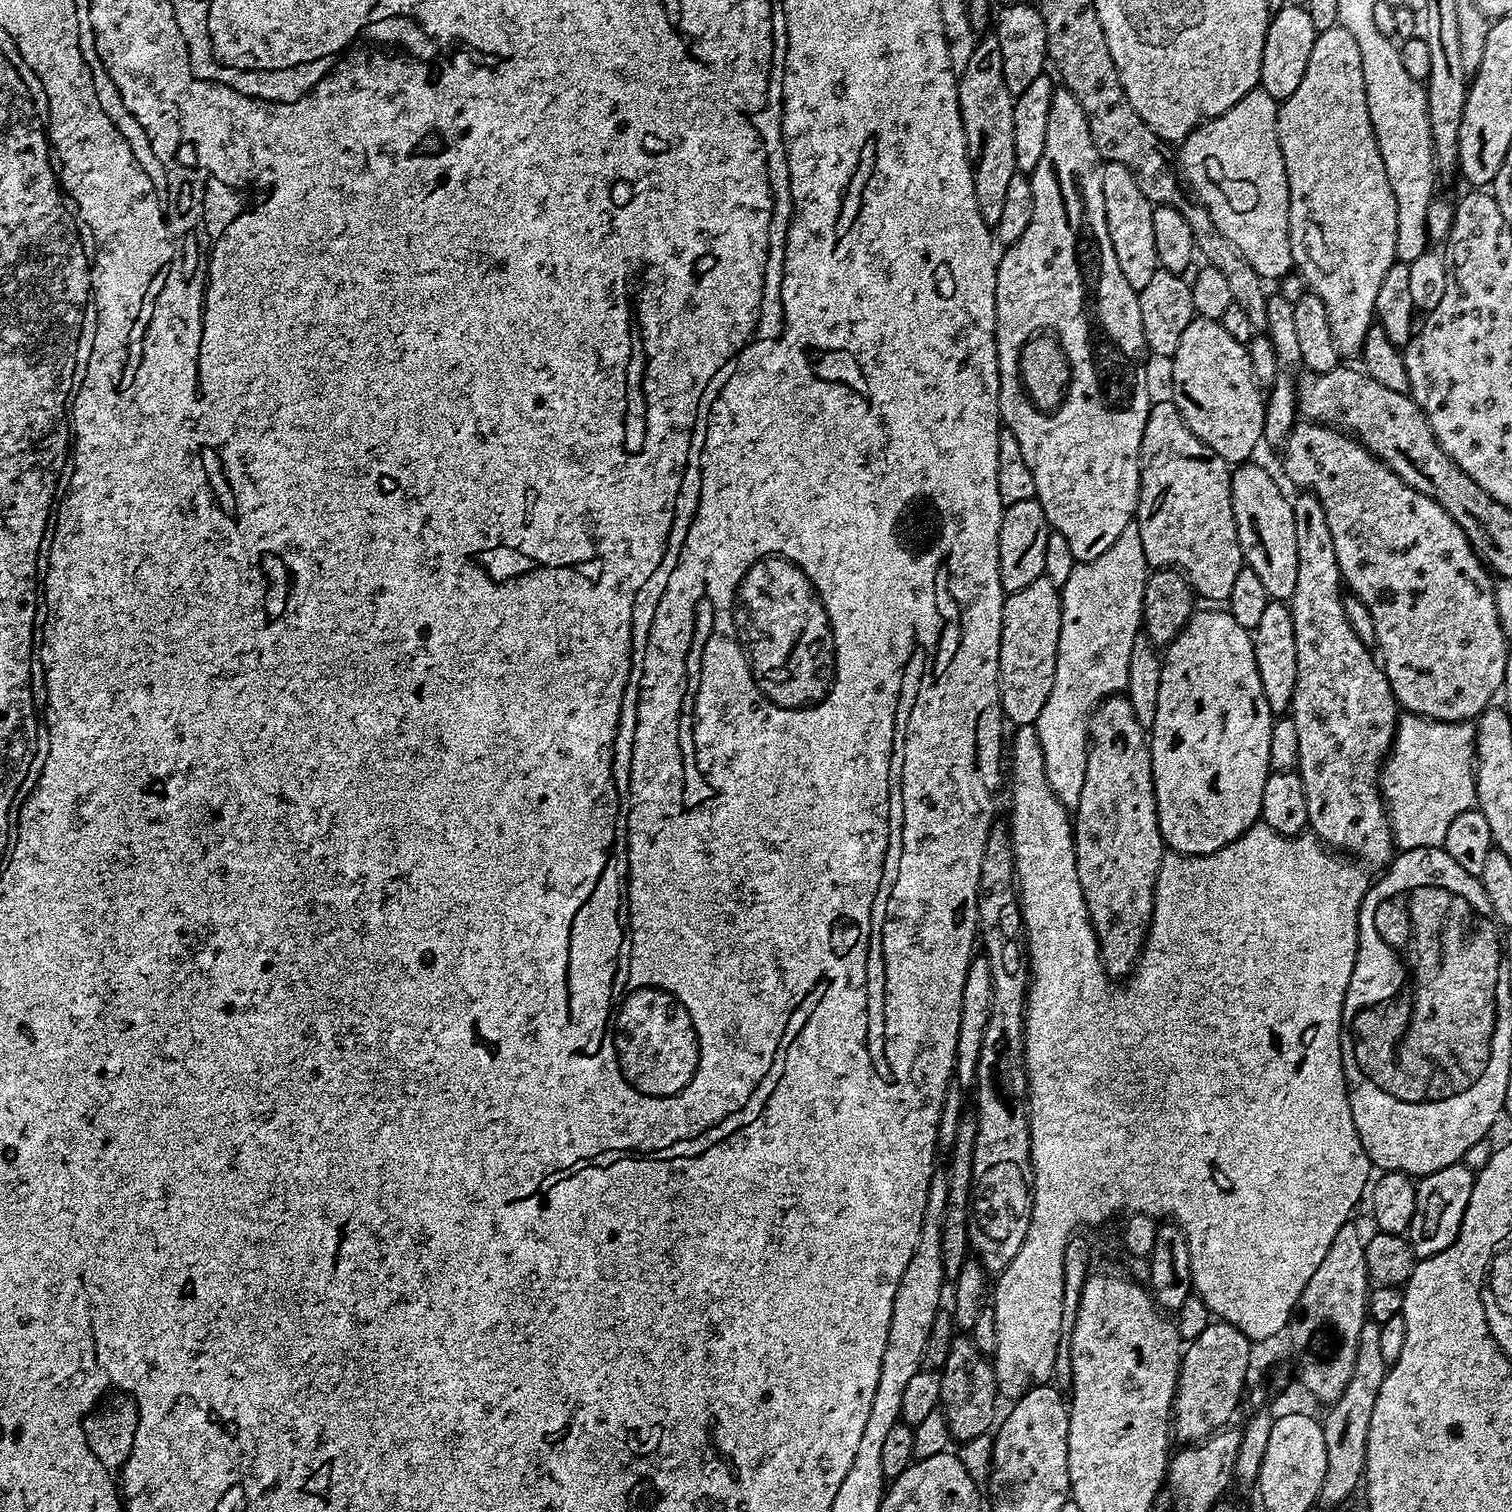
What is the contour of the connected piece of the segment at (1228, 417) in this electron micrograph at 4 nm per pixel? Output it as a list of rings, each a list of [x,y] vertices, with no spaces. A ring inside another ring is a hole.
[[[1193,318],[1170,364],[1170,399],[1188,429],[1229,465],[1239,466],[1251,461],[1252,451],[1262,444],[1266,400],[1261,385],[1252,377],[1247,347],[1234,342],[1219,322]]]

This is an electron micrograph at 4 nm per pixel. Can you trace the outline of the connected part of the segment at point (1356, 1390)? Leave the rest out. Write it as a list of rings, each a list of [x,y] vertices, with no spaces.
[[[1365,1322],[1358,1342],[1358,1358],[1354,1362],[1354,1374],[1350,1374],[1350,1382],[1335,1404],[1322,1416],[1324,1441],[1326,1442],[1326,1478],[1322,1482],[1319,1503],[1328,1508],[1336,1508],[1352,1491],[1362,1484],[1364,1463],[1366,1462],[1366,1446],[1370,1430],[1370,1414],[1374,1414],[1374,1402],[1378,1398],[1378,1390],[1382,1390],[1384,1375],[1389,1364],[1382,1362],[1378,1334],[1380,1325]]]

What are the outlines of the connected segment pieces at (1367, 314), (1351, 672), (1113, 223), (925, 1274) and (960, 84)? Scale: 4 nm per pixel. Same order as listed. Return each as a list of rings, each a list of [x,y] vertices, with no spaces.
[[[1333,26],[1317,35],[1314,50],[1310,50],[1310,62],[1306,65],[1306,74],[1302,74],[1302,82],[1298,90],[1290,94],[1278,108],[1276,118],[1278,142],[1284,155],[1288,193],[1290,194],[1290,214],[1288,215],[1288,241],[1292,247],[1292,262],[1303,277],[1305,285],[1326,306],[1326,314],[1330,318],[1330,332],[1334,334],[1334,342],[1338,346],[1341,357],[1354,357],[1361,351],[1367,331],[1374,323],[1378,290],[1382,287],[1382,278],[1386,278],[1386,270],[1397,263],[1396,235],[1398,234],[1398,206],[1394,198],[1394,190],[1390,190],[1390,178],[1386,174],[1386,166],[1382,154],[1378,150],[1378,142],[1374,138],[1374,126],[1370,122],[1370,110],[1366,106],[1366,82],[1362,82],[1362,58],[1358,55],[1358,42],[1354,42],[1354,34],[1350,30]]]
[[[1304,490],[1299,495],[1292,500],[1294,543],[1298,545],[1298,583],[1294,586],[1290,607],[1294,646],[1298,650],[1298,678],[1290,718],[1298,729],[1298,771],[1306,786],[1308,828],[1311,835],[1329,849],[1339,850],[1365,865],[1387,866],[1394,859],[1392,821],[1388,818],[1378,777],[1396,739],[1396,696],[1377,657],[1360,641],[1358,634],[1354,634],[1346,618],[1338,554],[1334,554],[1334,538],[1326,523],[1326,510],[1322,510],[1322,502],[1314,493]]]
[[[1104,164],[1102,194],[1106,202],[1106,226],[1110,230],[1114,258],[1118,258],[1118,270],[1122,270],[1126,282],[1130,282],[1130,286],[1139,294],[1149,284],[1150,278],[1154,278],[1158,267],[1152,217],[1154,206],[1148,201],[1146,194],[1138,190],[1138,185],[1134,183],[1134,177],[1126,166]]]
[[[944,1174],[933,1175],[928,1191],[928,1201],[922,1222],[922,1234],[916,1247],[914,1258],[910,1258],[910,1266],[906,1266],[906,1274],[902,1274],[902,1282],[894,1294],[894,1310],[890,1318],[890,1330],[886,1350],[882,1354],[882,1370],[878,1374],[878,1390],[874,1390],[874,1402],[870,1406],[870,1418],[866,1418],[866,1430],[862,1430],[862,1438],[870,1442],[881,1442],[890,1434],[890,1430],[900,1420],[902,1410],[902,1390],[906,1390],[906,1382],[921,1371],[923,1352],[937,1311],[942,1308],[940,1291],[946,1288],[946,1277],[942,1266],[942,1210],[946,1206],[946,1190],[948,1177]]]
[[[984,34],[977,39],[974,54],[966,65],[966,70],[962,70],[962,74],[958,77],[956,89],[958,106],[962,114],[962,126],[968,143],[968,161],[972,164],[978,214],[982,214],[982,222],[995,226],[998,218],[1002,218],[1010,178],[1014,178],[1018,170],[1014,158],[1014,98],[1010,90],[1006,90],[1006,78],[1002,78],[1002,46],[998,46],[998,38],[995,34]]]

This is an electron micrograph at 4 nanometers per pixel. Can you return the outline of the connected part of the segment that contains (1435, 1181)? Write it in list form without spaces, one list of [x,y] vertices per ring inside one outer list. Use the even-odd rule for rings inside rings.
[[[1464,1162],[1451,1164],[1442,1170],[1434,1170],[1434,1174],[1419,1177],[1415,1185],[1417,1206],[1414,1207],[1406,1233],[1406,1239],[1417,1257],[1438,1254],[1458,1238],[1458,1230],[1462,1226],[1462,1218],[1466,1214],[1466,1206],[1476,1181],[1473,1169],[1468,1169],[1466,1165]]]

